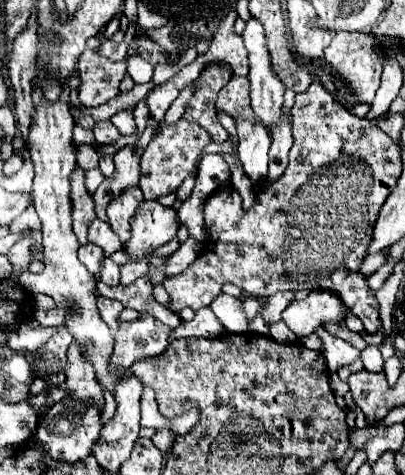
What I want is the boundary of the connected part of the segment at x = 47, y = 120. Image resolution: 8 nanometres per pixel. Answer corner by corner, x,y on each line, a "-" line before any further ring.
33,81
33,105
35,111
31,115
31,127
29,127
29,155
35,165
35,179
33,179
33,205
37,209
37,215
43,225
43,263
45,271
39,275
23,273
21,285
31,293
45,293
55,299
57,307
63,307
67,303
75,303
79,307
77,315
71,315
65,323
73,337
81,343
83,339
93,339
93,345
85,351
85,357
95,367
95,377
99,383
103,383
109,391
113,391
113,385
117,379
121,379
127,371
117,369
115,373
109,371
109,355
113,349
113,335
105,321
99,317
99,309
95,305
95,275
87,271
87,267
77,259
77,249
81,247
73,229
71,229
71,203
69,203
69,175
77,167
75,163
75,151
71,149
71,133
73,133
73,117
69,113
69,85
61,85
59,99
55,103
47,101
43,97
41,85

